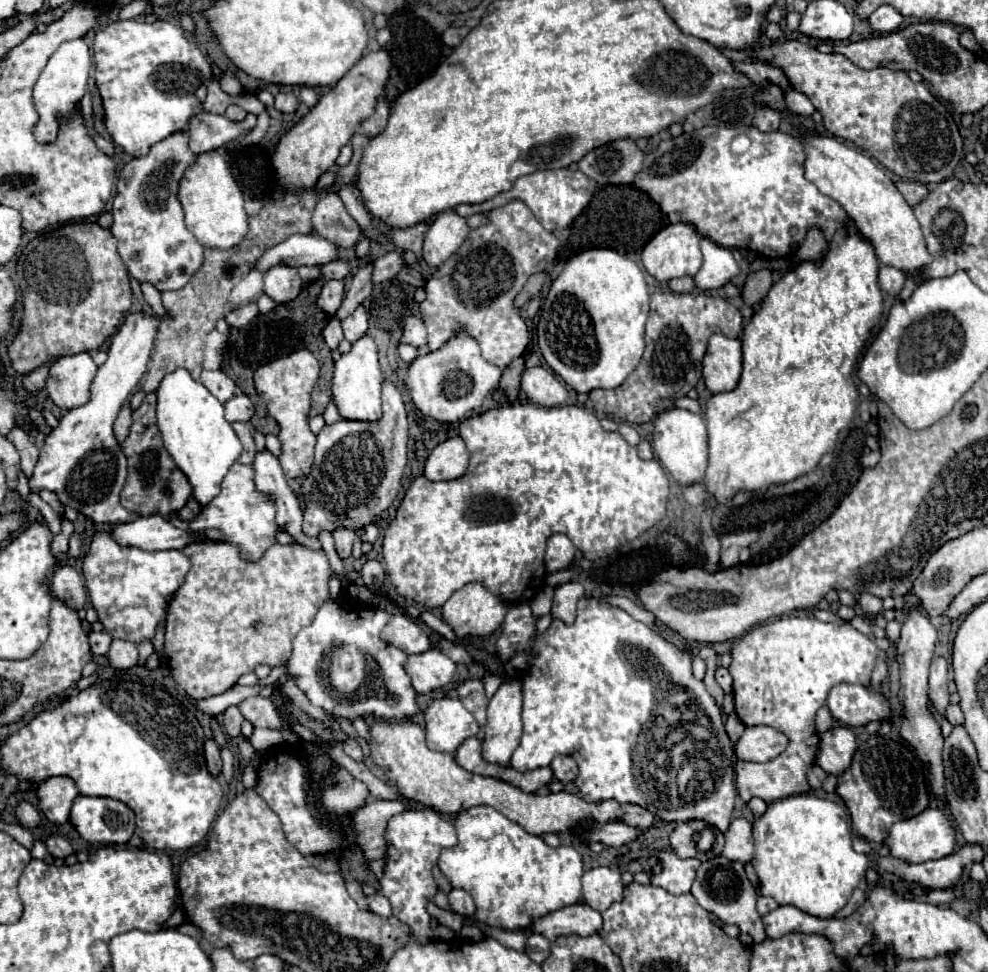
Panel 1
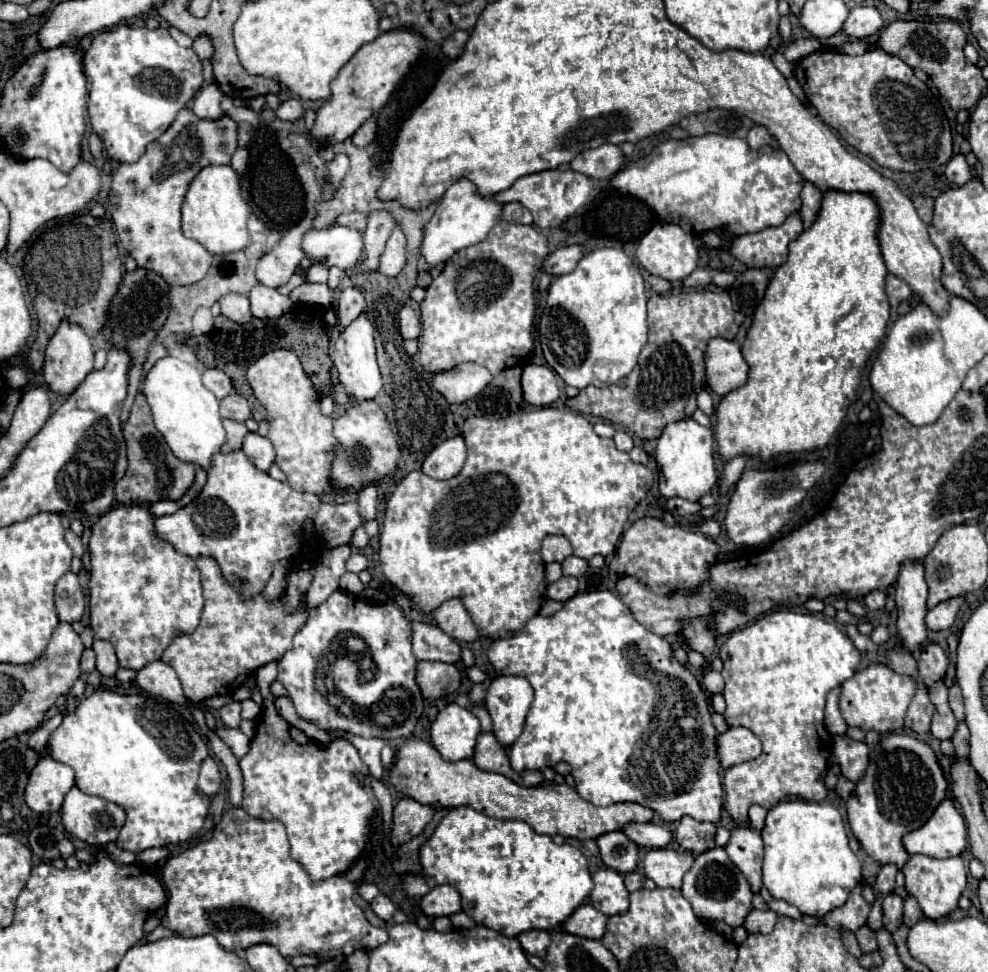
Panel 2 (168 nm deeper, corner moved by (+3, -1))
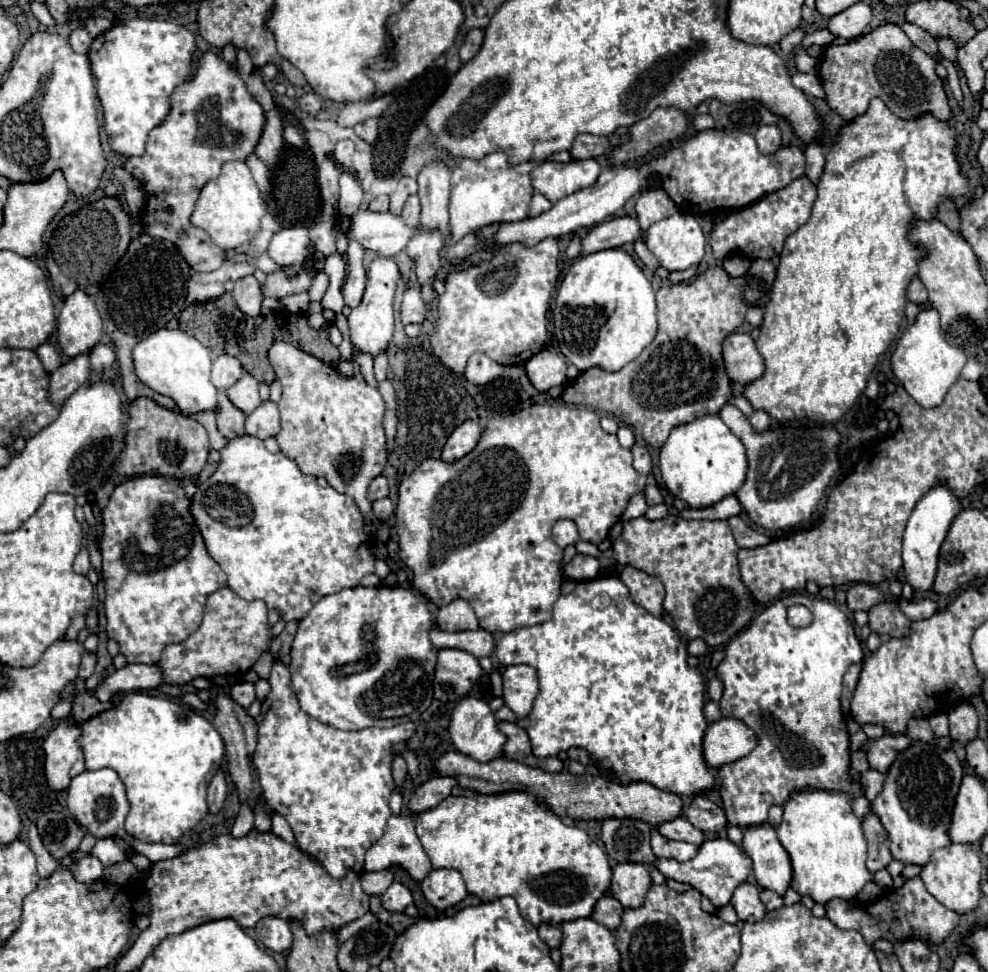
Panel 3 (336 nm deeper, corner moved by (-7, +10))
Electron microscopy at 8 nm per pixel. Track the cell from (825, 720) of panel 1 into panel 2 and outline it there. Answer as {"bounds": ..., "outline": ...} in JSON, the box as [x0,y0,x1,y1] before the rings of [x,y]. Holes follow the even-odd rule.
{"bounds":[825,688,847,736],"outline":[[[833,688],[827,696],[827,708],[825,708],[825,726],[833,736],[845,734],[845,730],[847,730],[847,724],[839,710],[839,694],[841,694],[841,690]]]}

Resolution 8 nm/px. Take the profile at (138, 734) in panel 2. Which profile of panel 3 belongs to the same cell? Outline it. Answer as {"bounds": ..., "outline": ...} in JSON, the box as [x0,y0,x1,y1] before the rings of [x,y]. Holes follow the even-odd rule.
{"bounds":[77,693,225,843],"outline":[[[127,693],[115,707],[101,711],[99,715],[85,721],[81,725],[81,735],[77,743],[85,753],[85,769],[95,771],[101,767],[109,767],[121,777],[127,799],[131,803],[125,831],[145,843],[175,843],[185,831],[193,829],[205,817],[207,783],[213,769],[221,765],[225,753],[221,735],[207,719],[191,711],[189,705],[179,705],[175,701],[145,693]]]}

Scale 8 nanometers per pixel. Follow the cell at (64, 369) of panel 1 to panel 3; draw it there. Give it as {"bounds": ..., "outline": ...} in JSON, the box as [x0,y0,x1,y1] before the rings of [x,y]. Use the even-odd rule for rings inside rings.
{"bounds":[57,291,103,359],"outline":[[[75,291],[65,299],[57,317],[57,343],[61,353],[69,359],[91,353],[99,345],[101,335],[103,321],[95,309],[95,301],[83,291]]]}

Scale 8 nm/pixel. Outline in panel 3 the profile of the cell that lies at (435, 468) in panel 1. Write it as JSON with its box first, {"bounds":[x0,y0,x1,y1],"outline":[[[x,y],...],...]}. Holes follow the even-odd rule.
{"bounds":[441,421,481,463],"outline":[[[465,421],[461,423],[447,439],[443,453],[441,453],[441,461],[445,463],[453,463],[459,461],[461,457],[465,457],[469,451],[475,449],[477,441],[481,437],[481,427],[475,421]]]}

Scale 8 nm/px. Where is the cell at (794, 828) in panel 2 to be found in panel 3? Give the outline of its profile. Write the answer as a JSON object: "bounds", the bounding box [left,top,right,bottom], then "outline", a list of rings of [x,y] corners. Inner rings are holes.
{"bounds":[777,791,871,905],"outline":[[[797,791],[789,797],[789,801],[783,805],[783,821],[777,827],[777,835],[781,845],[785,847],[791,867],[793,867],[793,877],[791,877],[791,887],[801,893],[809,895],[815,903],[825,905],[827,901],[839,897],[839,899],[853,899],[857,893],[865,887],[867,881],[871,881],[871,873],[865,867],[867,859],[867,843],[861,831],[861,821],[855,817],[849,799],[841,793],[835,791]]]}

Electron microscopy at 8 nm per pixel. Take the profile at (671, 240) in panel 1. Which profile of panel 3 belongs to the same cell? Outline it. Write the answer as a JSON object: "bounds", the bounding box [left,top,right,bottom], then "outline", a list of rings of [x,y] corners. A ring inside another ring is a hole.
{"bounds":[645,213,705,271],"outline":[[[675,213],[653,223],[645,233],[645,245],[667,271],[699,265],[705,255],[705,235],[687,213]]]}

